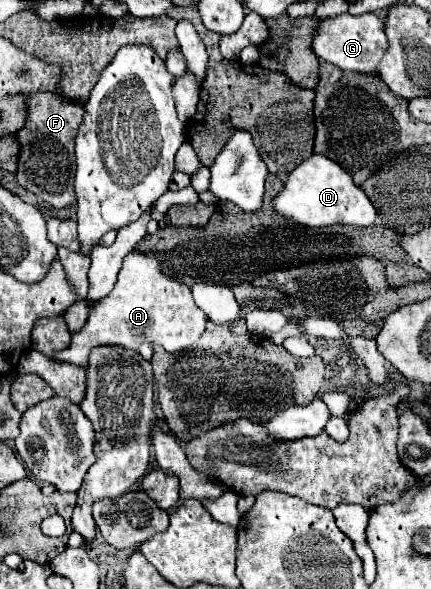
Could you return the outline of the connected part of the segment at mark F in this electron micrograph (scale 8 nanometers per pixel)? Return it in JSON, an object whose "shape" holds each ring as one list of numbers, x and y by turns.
{"shape":[[34,93,28,97,28,121,26,127,16,135,20,141,18,157,18,183,50,203,56,209,64,209,76,201,74,195,74,137,82,123,84,107,74,101,60,99,52,93]]}

